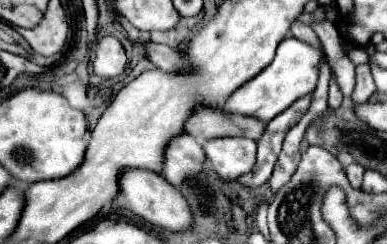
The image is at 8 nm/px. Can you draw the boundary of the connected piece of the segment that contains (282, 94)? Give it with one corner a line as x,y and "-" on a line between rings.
288,36
278,44
276,56
270,66
266,66
256,78
246,82
242,88
238,88
224,104
224,114
240,114
240,116
252,116
264,122
270,122
274,116
284,112
292,102
298,98
314,92
318,82
318,62
322,58
322,52
314,46
308,46
306,42

